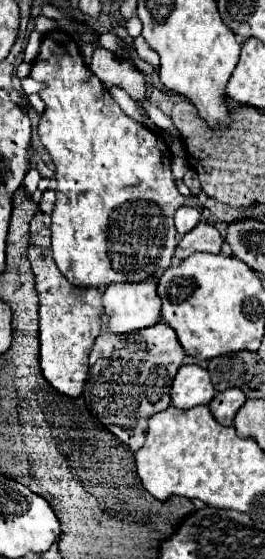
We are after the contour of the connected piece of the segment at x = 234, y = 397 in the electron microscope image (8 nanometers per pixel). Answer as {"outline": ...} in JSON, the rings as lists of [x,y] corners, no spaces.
{"outline":[[[227,389],[213,397],[213,401],[209,403],[209,409],[219,419],[219,423],[233,425],[235,413],[243,407],[245,401],[247,401],[247,397],[241,389]]]}

